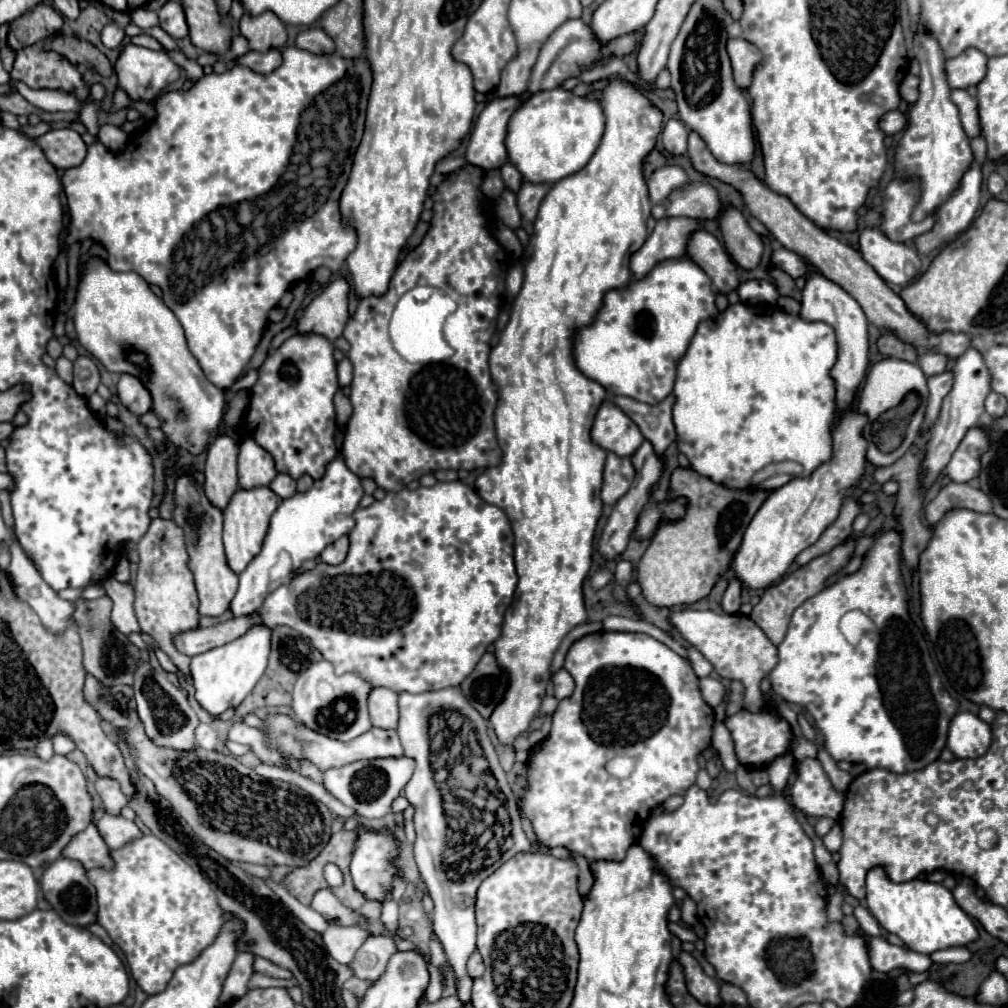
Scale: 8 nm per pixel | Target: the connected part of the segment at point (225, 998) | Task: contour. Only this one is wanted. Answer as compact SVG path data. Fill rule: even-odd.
M240 952L224 980L224 986L222 986L222 994L220 994L220 1006L226 1006L226 1004L232 1004L236 1002L246 990L248 990L248 980L252 976L252 960L254 956L252 954L246 954L246 952Z

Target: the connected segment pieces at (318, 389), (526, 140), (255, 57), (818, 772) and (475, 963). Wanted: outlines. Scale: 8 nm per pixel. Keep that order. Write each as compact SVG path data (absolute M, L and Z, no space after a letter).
M294 334L288 338L276 352L272 352L260 368L260 378L252 386L250 406L246 412L244 428L252 438L256 438L258 446L262 446L274 458L274 468L280 474L290 474L290 478L298 480L302 474L312 476L314 480L322 478L326 466L338 456L338 448L334 442L336 430L336 412L334 412L334 394L338 390L336 380L336 360L332 356L332 344L316 334Z
M562 86L532 94L510 118L506 148L510 162L528 182L554 184L586 166L604 132L602 104L594 98L576 96Z
M268 50L268 52L248 52L246 56L238 58L238 62L254 72L260 74L270 74L282 64L282 52L280 50Z
M804 758L800 762L800 774L792 784L792 806L804 816L838 820L844 794L834 790L822 764L816 758Z
M474 952L468 960L468 974L472 978L478 978L478 976L484 974L484 962L482 962L482 956L478 952Z

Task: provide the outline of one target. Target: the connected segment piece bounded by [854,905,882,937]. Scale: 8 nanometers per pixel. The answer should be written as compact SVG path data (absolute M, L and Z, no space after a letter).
M858 905L854 910L854 916L866 933L876 937L882 936L880 925L866 908Z

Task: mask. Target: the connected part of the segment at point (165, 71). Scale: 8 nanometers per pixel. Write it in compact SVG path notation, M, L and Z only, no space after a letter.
M126 46L126 50L120 54L116 66L114 66L116 74L118 74L118 82L120 88L130 96L132 102L144 100L144 102L156 102L162 94L162 90L170 84L176 82L180 76L180 68L174 64L174 60L166 54L166 52L156 52L156 50L148 50L142 46Z

